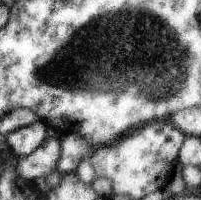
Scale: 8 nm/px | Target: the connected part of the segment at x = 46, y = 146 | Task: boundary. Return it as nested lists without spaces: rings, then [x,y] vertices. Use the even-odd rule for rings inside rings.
[[[46,137],[34,152],[31,152],[28,156],[18,158],[17,173],[33,184],[36,178],[44,178],[50,172],[57,170],[60,160],[60,138]]]

